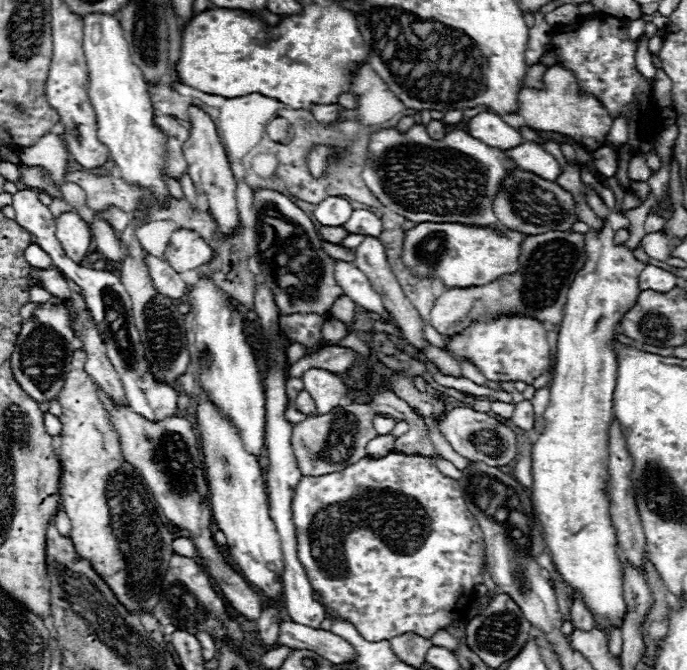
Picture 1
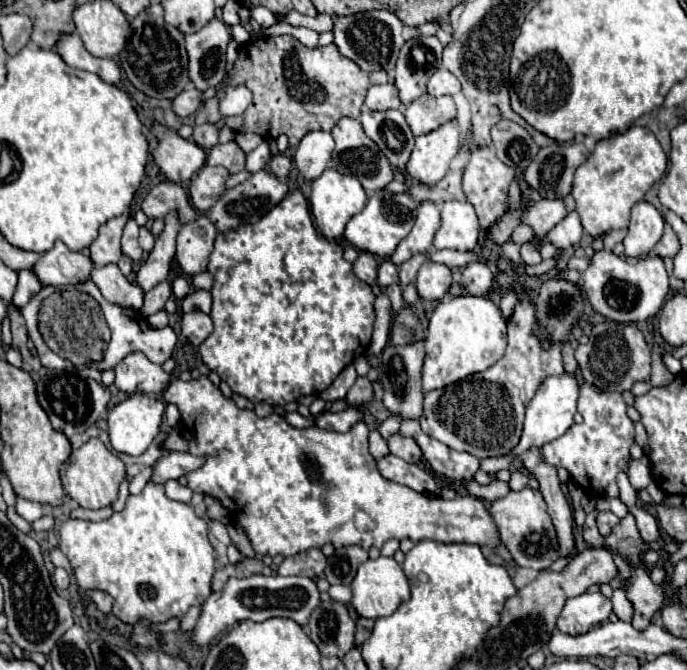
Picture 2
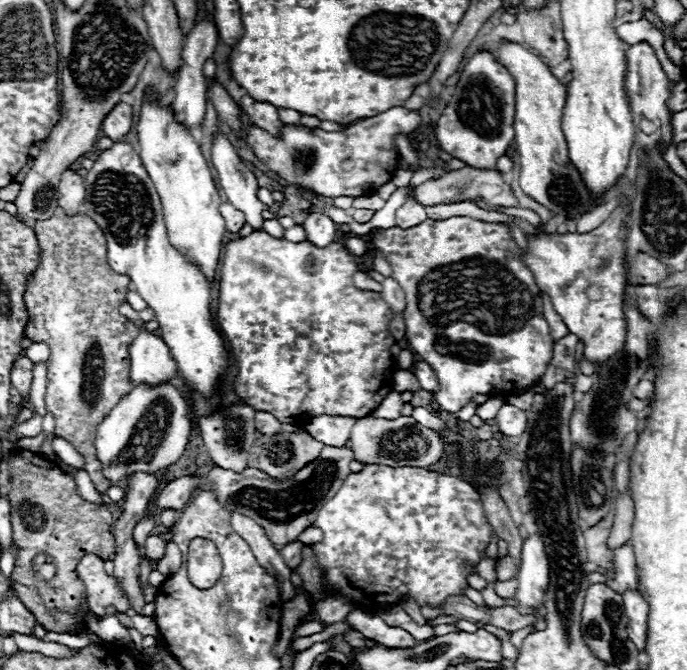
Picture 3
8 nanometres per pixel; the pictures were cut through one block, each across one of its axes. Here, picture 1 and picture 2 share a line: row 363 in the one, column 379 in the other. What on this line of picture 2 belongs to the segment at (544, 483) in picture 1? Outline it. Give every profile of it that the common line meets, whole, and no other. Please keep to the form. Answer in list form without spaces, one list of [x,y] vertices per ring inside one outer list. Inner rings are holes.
[[[380,556],[376,560],[366,560],[364,564],[360,564],[358,574],[352,582],[352,606],[356,608],[356,612],[362,618],[380,618],[380,616],[388,616],[392,614],[402,602],[406,602],[410,598],[410,586],[408,586],[408,578],[404,576],[400,564],[394,558],[386,558]]]

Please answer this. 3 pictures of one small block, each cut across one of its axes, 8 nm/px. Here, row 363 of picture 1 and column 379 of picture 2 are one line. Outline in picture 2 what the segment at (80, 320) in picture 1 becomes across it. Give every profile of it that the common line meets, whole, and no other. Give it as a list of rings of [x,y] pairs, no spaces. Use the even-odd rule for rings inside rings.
[[[388,82],[382,86],[372,86],[366,94],[366,106],[370,110],[388,110],[388,108],[400,108],[402,102],[398,98],[398,88]]]

